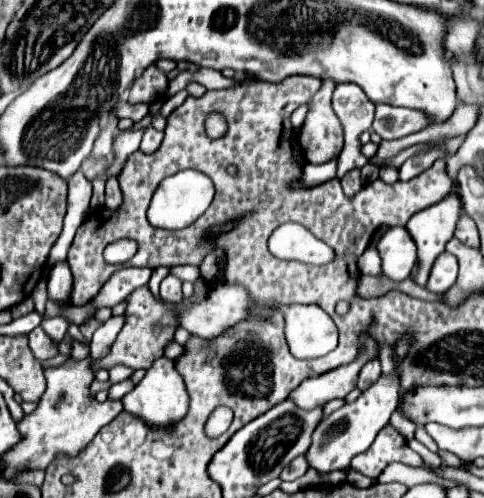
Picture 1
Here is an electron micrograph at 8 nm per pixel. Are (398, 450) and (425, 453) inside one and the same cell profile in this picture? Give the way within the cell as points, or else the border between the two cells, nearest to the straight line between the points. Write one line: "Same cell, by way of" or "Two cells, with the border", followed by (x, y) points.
Two cells, with the border (408, 441), (409, 448), (411, 448), (411, 450), (414, 450), (417, 454), (419, 454), (419, 456), (421, 456), (421, 458), (423, 459), (424, 463)

